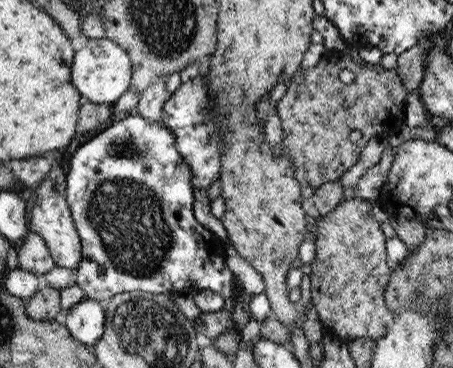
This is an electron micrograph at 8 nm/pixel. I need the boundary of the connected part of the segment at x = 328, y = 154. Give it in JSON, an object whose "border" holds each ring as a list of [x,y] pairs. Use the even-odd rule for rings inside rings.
{"border":[[[328,49],[317,65],[297,71],[293,80],[288,83],[287,91],[277,103],[276,111],[281,121],[282,147],[294,161],[298,182],[313,186],[317,190],[323,183],[339,180],[354,165],[365,163],[363,151],[366,150],[367,143],[375,137],[389,137],[405,125],[405,115],[399,120],[399,102],[407,98],[407,91],[403,88],[396,68],[386,69],[380,62],[361,65],[348,53],[334,49]],[[344,68],[355,74],[355,79],[349,85],[339,79],[339,72]]]}

